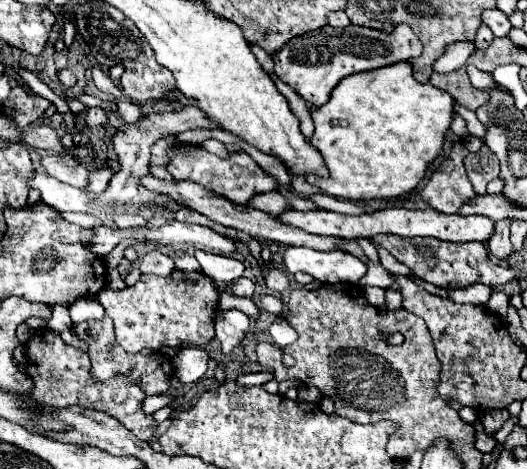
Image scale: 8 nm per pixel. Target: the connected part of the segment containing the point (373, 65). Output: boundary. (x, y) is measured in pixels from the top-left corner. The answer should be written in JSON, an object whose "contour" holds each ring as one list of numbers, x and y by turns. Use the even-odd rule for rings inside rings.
{"contour":[[326,25,322,29,304,33,288,41,288,45,284,45,274,55,274,62,271,62,272,57,261,47,250,44,250,49,266,73,276,73,278,79,282,79,308,103,310,109,322,107,330,99,332,89,346,75,378,69,388,63,408,61,422,53,420,39,412,33,412,29,408,29,408,25,396,25,394,33,390,35,376,29,368,29,368,27,356,27,356,25,348,25,344,29],[274,63,276,63,276,69,274,69]]}

